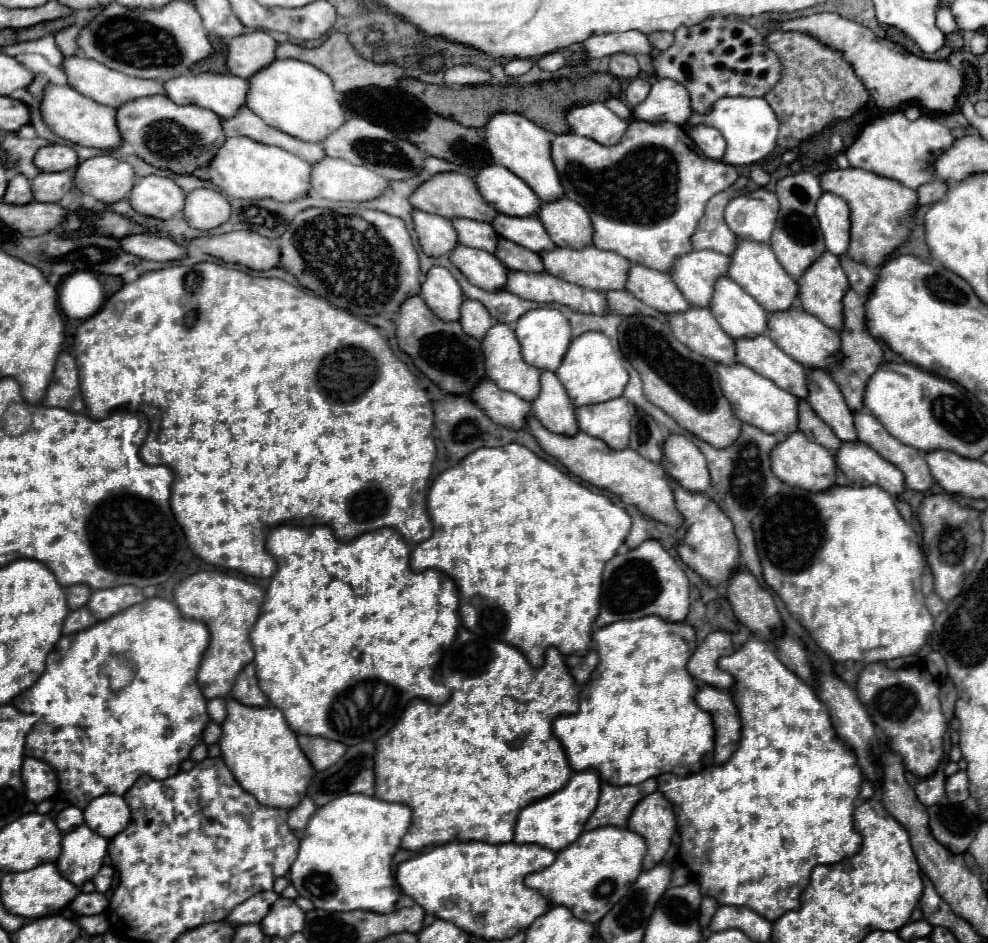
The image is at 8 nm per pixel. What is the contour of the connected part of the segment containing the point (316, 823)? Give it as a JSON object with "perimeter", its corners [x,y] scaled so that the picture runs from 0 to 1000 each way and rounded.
{"perimeter":[[[364,841],[344,843],[332,854],[322,856],[322,860],[316,864],[316,871],[312,871],[312,879],[308,883],[308,890],[304,892],[302,909],[294,919],[296,938],[306,951],[314,953],[320,964],[328,964],[328,966],[366,964],[379,968],[397,968],[401,955],[407,951],[407,945],[399,934],[397,911],[399,905],[405,900],[405,892],[413,881],[415,869],[417,869],[417,860],[413,854],[393,852]]]}

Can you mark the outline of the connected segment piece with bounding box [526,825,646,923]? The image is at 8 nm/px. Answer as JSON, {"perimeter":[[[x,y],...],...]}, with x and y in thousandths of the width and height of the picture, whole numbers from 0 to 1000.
{"perimeter":[[[605,877],[591,881],[579,896],[565,902],[557,919],[534,928],[532,938],[551,947],[555,955],[575,962],[581,972],[605,979],[607,972],[636,947],[636,938],[648,928],[652,905],[654,894],[646,883],[634,877]]]}

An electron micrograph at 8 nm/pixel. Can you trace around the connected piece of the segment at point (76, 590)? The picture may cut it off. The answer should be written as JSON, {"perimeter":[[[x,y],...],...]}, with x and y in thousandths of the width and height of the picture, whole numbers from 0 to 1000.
{"perimeter":[[[73,620],[73,622],[67,622],[67,631],[69,631],[69,644],[75,648],[75,646],[81,646],[89,639],[89,633],[91,633],[93,625],[87,622],[87,620]]]}

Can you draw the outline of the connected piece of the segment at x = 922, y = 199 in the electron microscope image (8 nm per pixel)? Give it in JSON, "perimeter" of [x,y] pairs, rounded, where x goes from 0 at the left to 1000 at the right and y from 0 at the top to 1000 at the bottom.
{"perimeter":[[[941,192],[937,196],[931,196],[927,200],[929,217],[941,217],[951,213],[951,209],[955,209],[955,200],[960,200],[960,196],[951,196],[951,192]]]}

